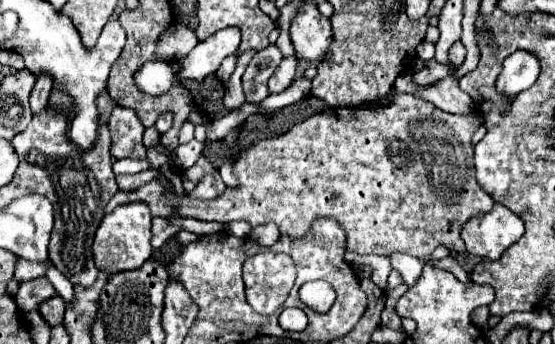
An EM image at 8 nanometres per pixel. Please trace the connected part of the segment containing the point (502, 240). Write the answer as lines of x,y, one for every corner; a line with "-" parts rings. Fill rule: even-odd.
499,204
481,218
473,218
461,230
461,238
469,254
499,260
501,254
523,236
523,220

